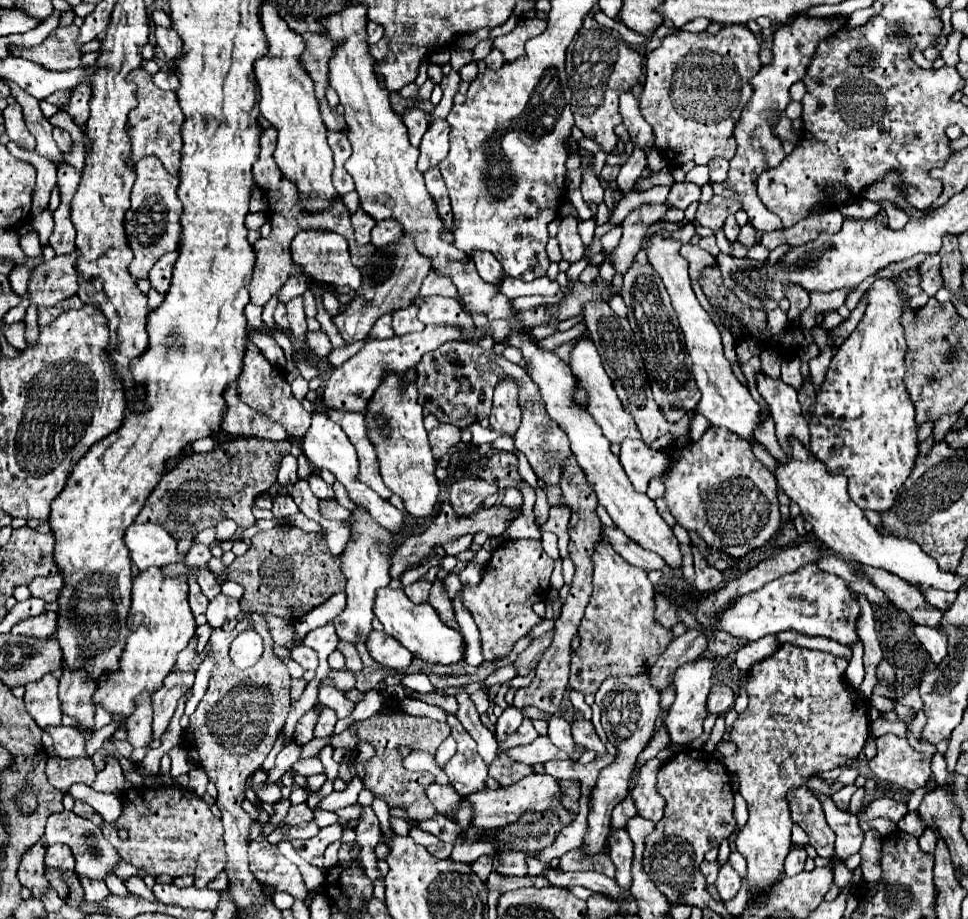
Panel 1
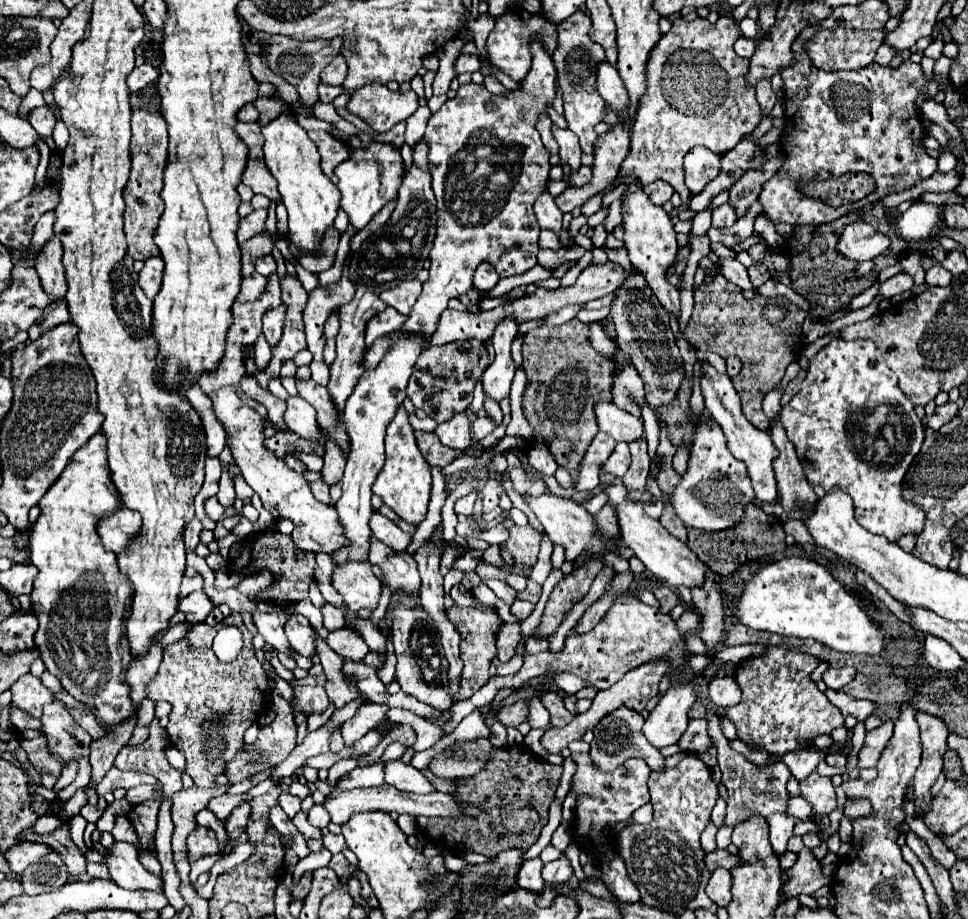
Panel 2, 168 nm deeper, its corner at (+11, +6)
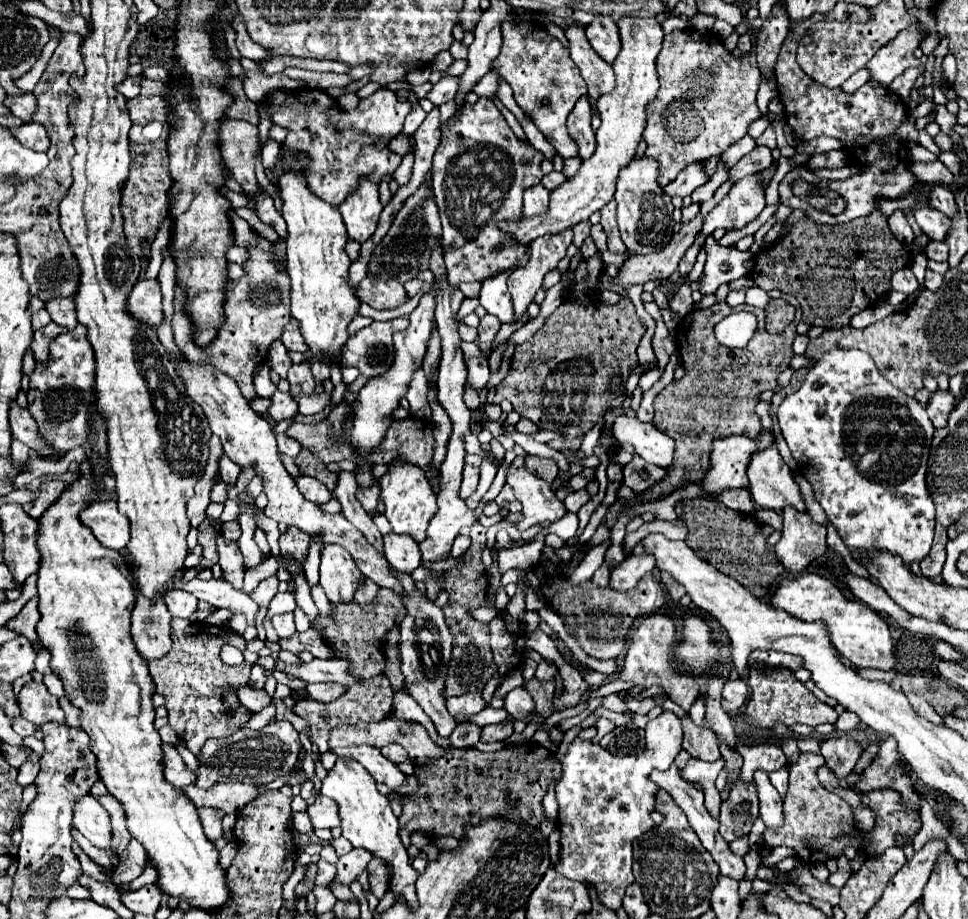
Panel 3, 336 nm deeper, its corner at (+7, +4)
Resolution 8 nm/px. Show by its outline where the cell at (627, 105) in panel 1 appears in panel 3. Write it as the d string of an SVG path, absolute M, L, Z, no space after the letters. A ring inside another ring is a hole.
M569 25L563 31L569 41L571 59L575 61L575 65L581 71L581 77L587 83L589 97L599 99L603 93L607 93L615 87L615 73L613 73L611 65L605 63L601 57L597 57L597 53L593 51L593 47L589 45L589 41L585 37L583 27Z

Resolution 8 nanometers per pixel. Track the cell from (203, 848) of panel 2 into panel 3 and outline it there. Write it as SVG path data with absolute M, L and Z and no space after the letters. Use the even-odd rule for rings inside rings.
M215 807L199 809L199 817L201 817L203 829L205 829L205 835L209 837L209 841L217 841L223 835L223 829L221 829L223 815L225 813L221 809L215 809Z

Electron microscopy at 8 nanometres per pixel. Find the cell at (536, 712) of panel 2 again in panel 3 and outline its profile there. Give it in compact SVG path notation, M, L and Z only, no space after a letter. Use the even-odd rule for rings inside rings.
M517 687L505 695L505 709L517 719L525 719L529 713L535 711L535 703L523 687Z

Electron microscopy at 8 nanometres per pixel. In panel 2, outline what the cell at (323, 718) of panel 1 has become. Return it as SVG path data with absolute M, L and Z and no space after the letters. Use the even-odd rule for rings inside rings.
M295 685L293 687L293 709L297 709L303 715L323 713L329 707L329 697L325 693L325 687L307 687L307 685Z

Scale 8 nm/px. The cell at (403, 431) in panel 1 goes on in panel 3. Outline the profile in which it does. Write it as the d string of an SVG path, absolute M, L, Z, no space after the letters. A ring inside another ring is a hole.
M393 461L391 469L379 479L381 483L381 501L385 503L385 517L389 519L393 533L411 535L417 543L425 539L425 531L433 513L437 513L437 499L431 489L425 471L417 465L409 465L405 461Z

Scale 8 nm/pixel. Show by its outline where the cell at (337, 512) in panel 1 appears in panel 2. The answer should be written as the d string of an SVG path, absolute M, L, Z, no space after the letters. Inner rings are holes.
M325 481L309 483L309 487L311 487L311 491L313 491L313 495L315 495L317 501L321 501L321 503L325 503L325 505L331 503L331 497L329 497L329 485L327 485Z

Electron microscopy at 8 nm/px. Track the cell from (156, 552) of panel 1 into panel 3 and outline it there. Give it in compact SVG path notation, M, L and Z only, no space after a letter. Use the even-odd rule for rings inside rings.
M95 499L79 513L79 519L109 549L119 551L129 543L129 519L119 513L115 499Z

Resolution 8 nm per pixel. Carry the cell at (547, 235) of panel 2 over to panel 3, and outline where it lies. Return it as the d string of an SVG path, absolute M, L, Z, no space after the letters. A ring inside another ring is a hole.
M565 229L565 233L555 233L553 237L537 237L529 245L531 249L529 261L519 269L515 269L507 279L517 321L527 311L535 293L541 289L545 273L557 267L557 263L565 257L565 251L571 243L573 243L573 229Z

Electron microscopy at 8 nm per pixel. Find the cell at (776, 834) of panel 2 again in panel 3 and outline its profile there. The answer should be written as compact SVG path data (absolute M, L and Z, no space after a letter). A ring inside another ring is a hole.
M755 771L753 781L757 781L759 815L761 815L761 819L771 829L783 827L783 799L777 793L777 789L771 785L769 775L765 771Z

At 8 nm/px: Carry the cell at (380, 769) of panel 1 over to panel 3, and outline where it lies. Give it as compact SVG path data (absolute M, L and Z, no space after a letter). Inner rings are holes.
M385 745L383 749L381 749L381 755L385 757L385 759L389 759L389 761L393 761L393 763L401 763L401 761L407 761L409 757L407 757L407 751L401 747L401 745Z

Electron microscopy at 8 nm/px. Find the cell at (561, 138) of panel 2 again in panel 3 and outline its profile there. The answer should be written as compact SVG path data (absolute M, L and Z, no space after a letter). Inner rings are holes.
M509 15L501 23L503 47L499 57L493 61L493 69L511 85L517 105L531 117L535 127L563 157L575 157L577 145L567 133L567 115L579 97L587 95L585 81L579 75L577 65L569 57L569 49L547 33L543 23L533 21L529 15Z

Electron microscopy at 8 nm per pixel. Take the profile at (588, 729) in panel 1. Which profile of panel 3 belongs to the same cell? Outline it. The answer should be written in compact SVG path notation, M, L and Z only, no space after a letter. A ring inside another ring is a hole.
M537 677L529 679L525 683L525 689L529 691L529 695L533 697L535 701L535 709L543 715L543 717L549 717L553 711L551 711L551 701L553 701L553 695L555 695L555 681L549 679L549 681L539 681Z

